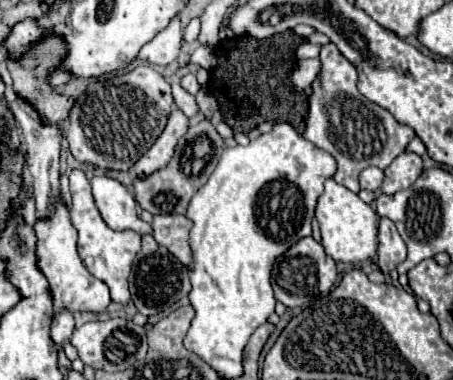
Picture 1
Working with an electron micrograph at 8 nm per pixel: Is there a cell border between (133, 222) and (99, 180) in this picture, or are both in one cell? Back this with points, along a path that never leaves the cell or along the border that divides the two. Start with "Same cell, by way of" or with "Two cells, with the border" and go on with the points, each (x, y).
Same cell, by way of (125, 219)

